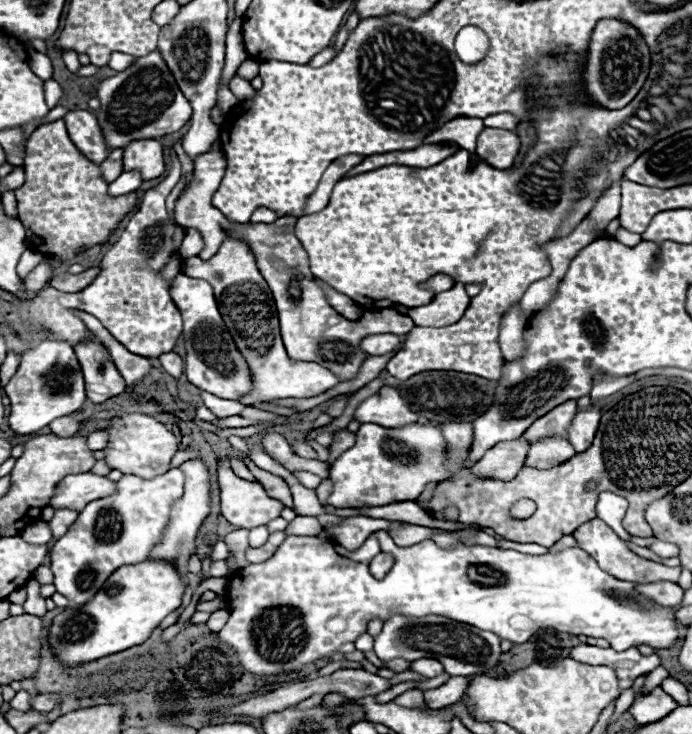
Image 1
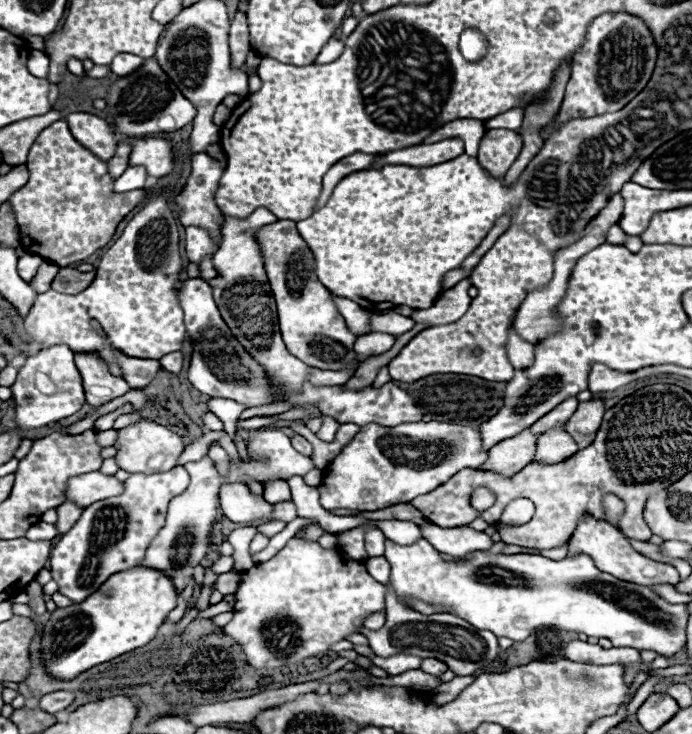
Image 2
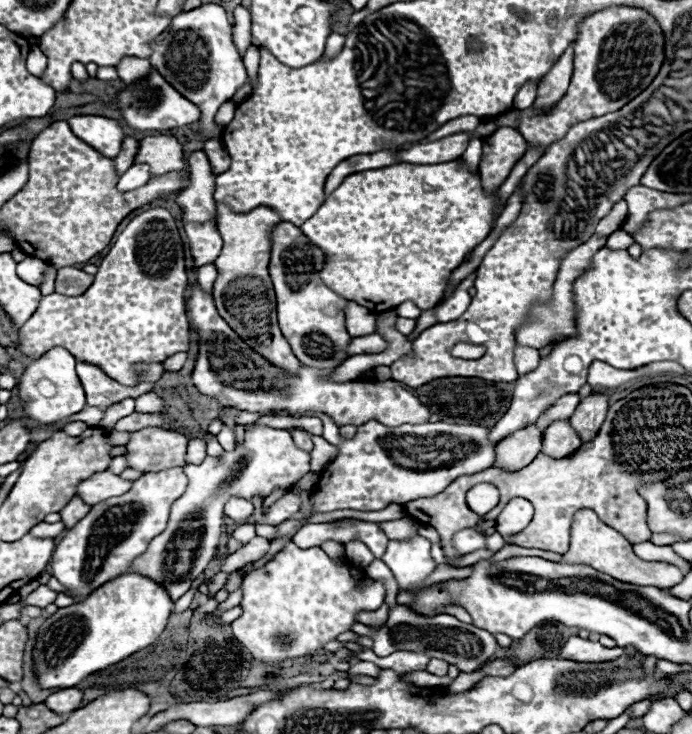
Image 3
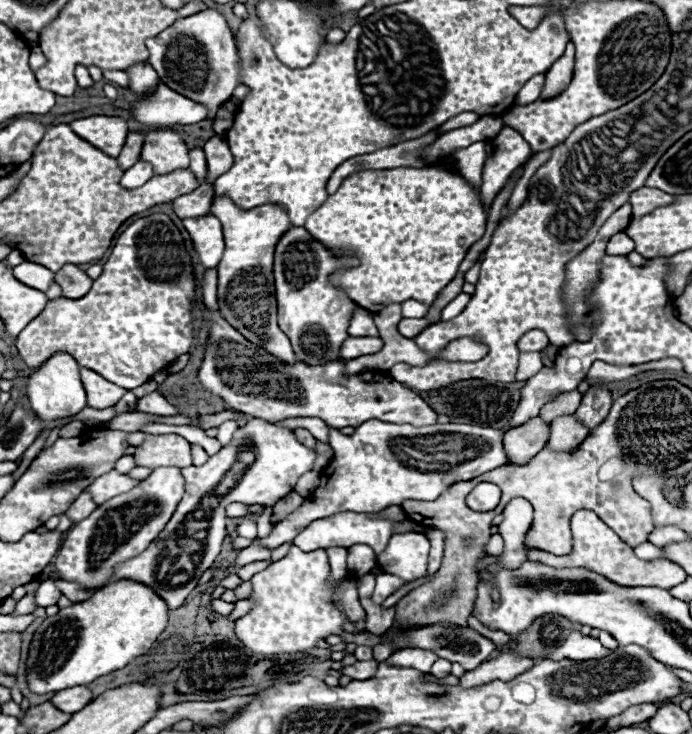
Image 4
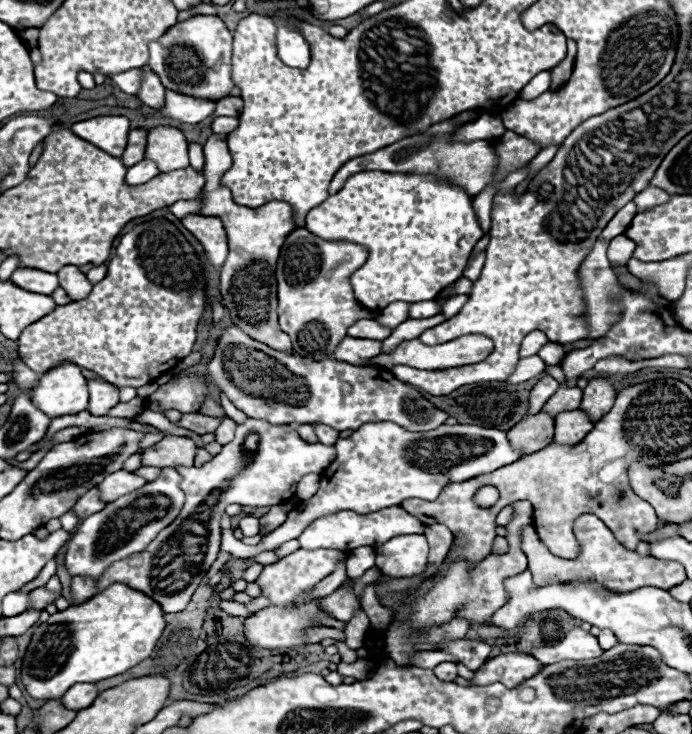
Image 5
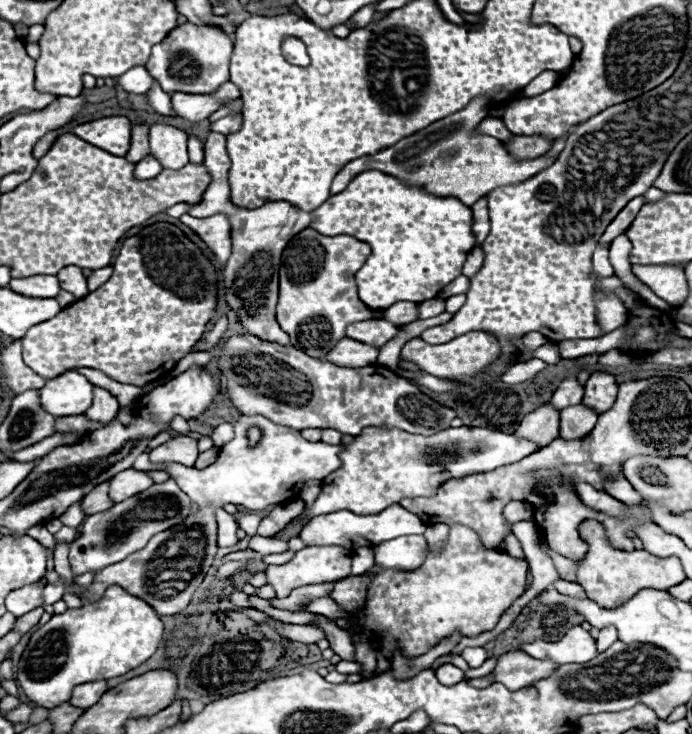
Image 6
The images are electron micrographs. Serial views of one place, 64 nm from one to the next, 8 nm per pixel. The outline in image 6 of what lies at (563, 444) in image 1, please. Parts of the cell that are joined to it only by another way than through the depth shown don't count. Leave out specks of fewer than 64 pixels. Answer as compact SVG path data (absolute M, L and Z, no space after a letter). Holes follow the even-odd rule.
M578 404L574 408L564 408L560 412L560 436L562 440L580 440L596 426L598 416L594 410Z

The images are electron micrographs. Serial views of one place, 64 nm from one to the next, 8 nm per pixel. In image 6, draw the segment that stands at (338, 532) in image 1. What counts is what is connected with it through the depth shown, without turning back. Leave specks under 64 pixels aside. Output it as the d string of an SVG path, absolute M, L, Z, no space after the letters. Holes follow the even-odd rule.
M370 546L356 548L352 554L352 570L350 576L360 576L374 566L374 550Z

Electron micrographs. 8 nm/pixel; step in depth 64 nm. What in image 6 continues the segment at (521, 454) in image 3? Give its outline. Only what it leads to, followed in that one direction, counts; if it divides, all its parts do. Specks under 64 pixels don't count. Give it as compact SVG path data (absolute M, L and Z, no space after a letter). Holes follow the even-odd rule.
M544 404L536 408L532 414L528 414L514 432L516 438L524 438L534 442L538 448L544 448L552 440L558 438L558 416L560 412L554 412L550 404Z

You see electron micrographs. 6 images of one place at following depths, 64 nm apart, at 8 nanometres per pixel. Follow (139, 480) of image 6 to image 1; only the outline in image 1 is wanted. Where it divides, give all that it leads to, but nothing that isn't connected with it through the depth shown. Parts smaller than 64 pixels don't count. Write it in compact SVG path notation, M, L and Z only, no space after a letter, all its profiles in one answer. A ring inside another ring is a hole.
M90 472L68 474L54 488L54 496L50 498L48 506L52 506L54 510L68 508L80 512L90 500L110 496L110 492L114 492L114 482L106 476L96 476Z

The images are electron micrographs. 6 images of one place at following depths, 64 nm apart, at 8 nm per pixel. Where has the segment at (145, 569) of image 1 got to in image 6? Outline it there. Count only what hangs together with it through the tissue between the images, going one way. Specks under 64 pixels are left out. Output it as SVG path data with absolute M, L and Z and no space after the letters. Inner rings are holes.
M110 586L98 602L88 602L82 608L68 608L64 614L54 614L44 626L40 626L32 634L18 664L18 674L16 674L18 686L38 706L42 708L58 706L70 700L70 692L76 684L108 680L114 676L122 676L132 668L140 666L156 652L162 640L162 632L164 624L148 602L144 602L138 596L130 596L120 586Z

